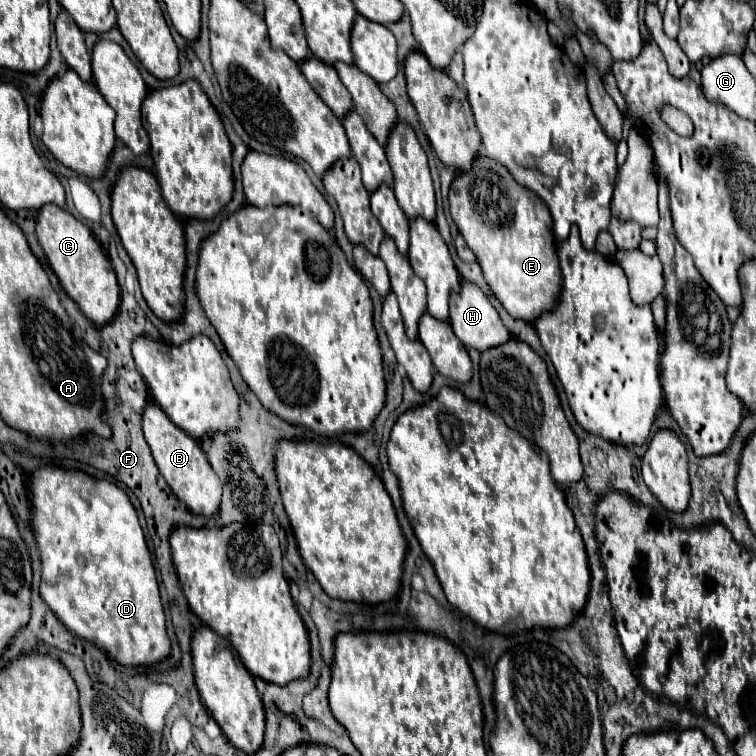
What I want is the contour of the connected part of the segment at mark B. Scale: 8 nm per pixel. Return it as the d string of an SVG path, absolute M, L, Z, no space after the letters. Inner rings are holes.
M149 403L143 411L143 433L153 451L153 459L161 475L165 477L167 485L177 495L177 499L183 501L197 515L205 515L205 517L215 515L221 503L221 483L215 471L211 469L207 455L201 449L201 443L189 437L179 427L175 427L175 423L165 415L165 411L155 403Z

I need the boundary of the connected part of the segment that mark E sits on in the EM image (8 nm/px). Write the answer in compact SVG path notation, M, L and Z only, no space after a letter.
M489 157L475 159L467 173L455 177L449 203L459 233L475 253L491 293L505 311L525 323L533 323L539 315L553 311L559 303L563 277L547 205L533 191L517 185L511 173Z

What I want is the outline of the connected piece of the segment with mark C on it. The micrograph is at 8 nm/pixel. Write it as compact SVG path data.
M45 205L37 217L37 239L49 259L51 269L59 277L67 295L77 303L81 313L95 325L109 323L119 307L119 285L109 255L93 237L91 229L57 205Z

